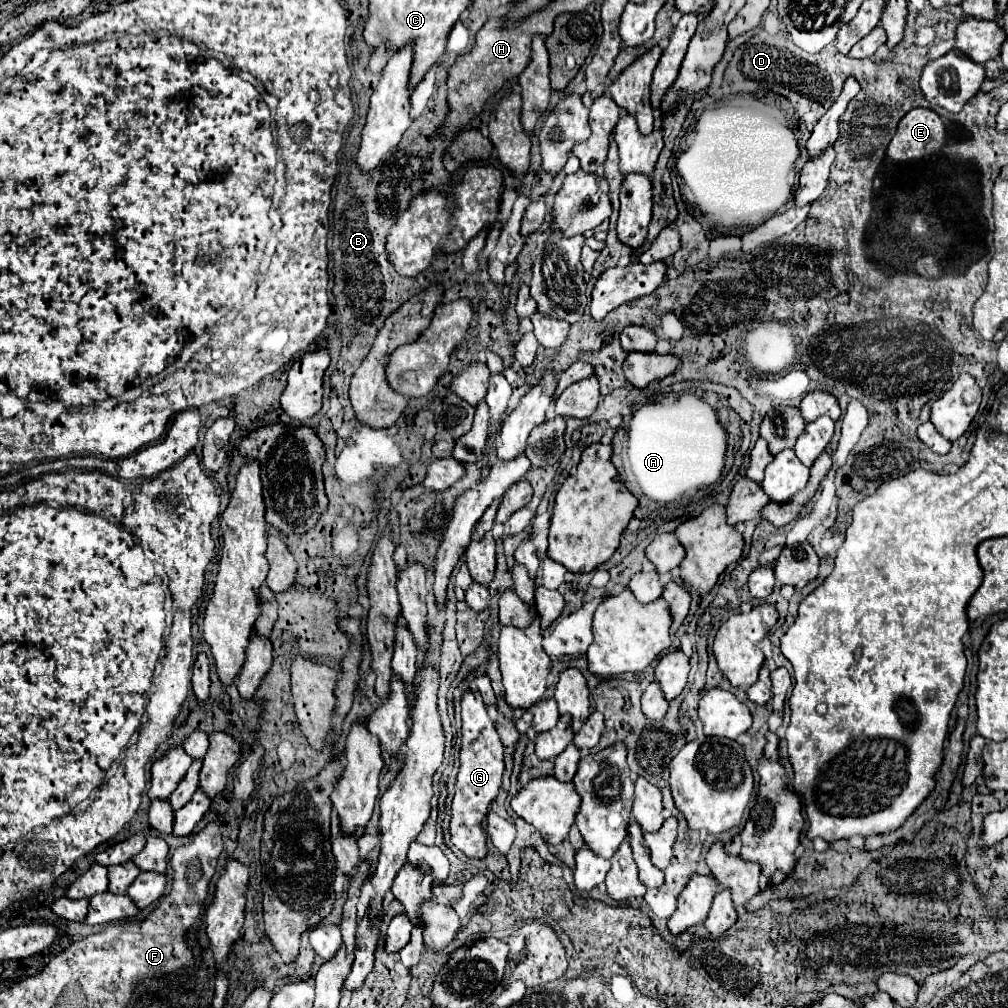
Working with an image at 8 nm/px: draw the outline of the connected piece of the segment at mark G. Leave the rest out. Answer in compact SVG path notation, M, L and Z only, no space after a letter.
M481 674L477 678L473 678L469 682L469 688L477 690L483 696L483 700L479 698L479 694L475 694L471 690L465 692L463 700L461 700L463 742L461 742L461 752L459 752L459 774L457 774L457 782L455 782L455 796L453 796L453 802L451 802L449 834L451 834L451 842L465 856L485 858L487 846L485 846L485 830L481 828L481 822L487 816L489 804L497 798L505 764L503 764L503 746L501 746L499 734L497 734L497 730L495 730L495 726L489 720L487 710L485 710L485 704L497 702L489 676Z

